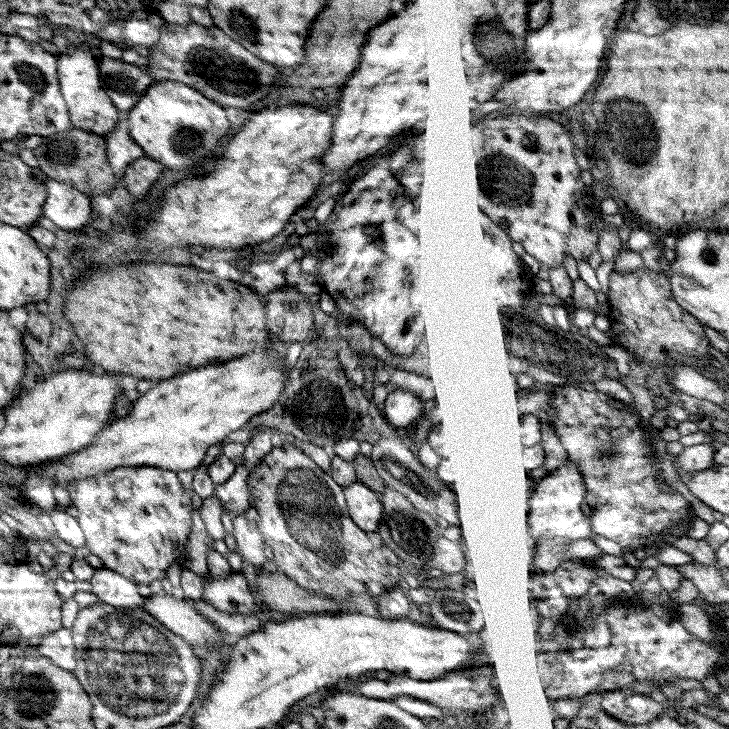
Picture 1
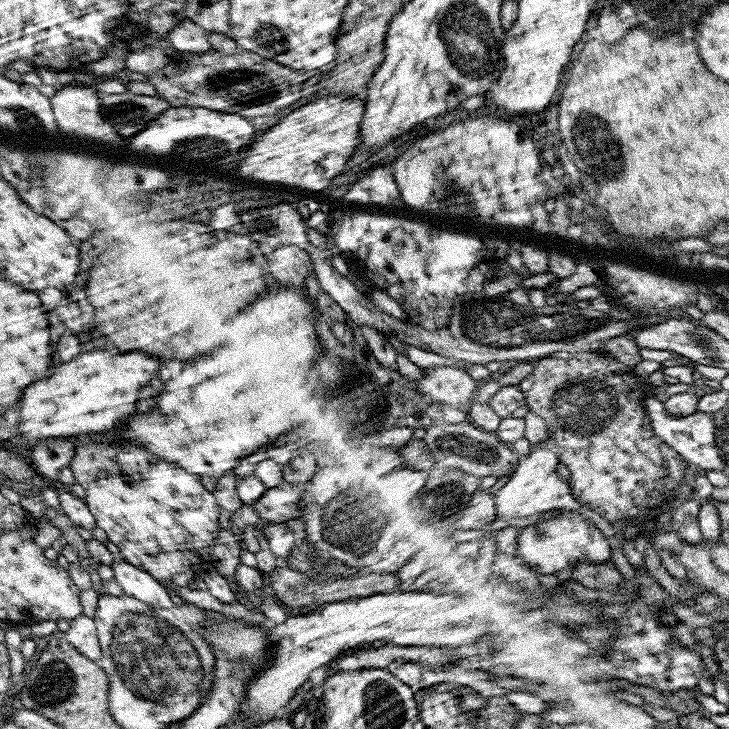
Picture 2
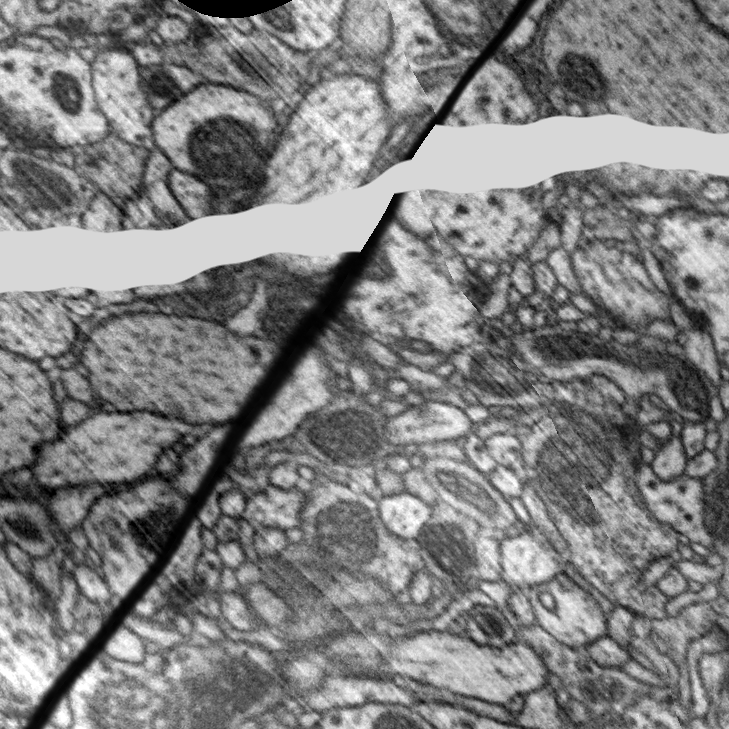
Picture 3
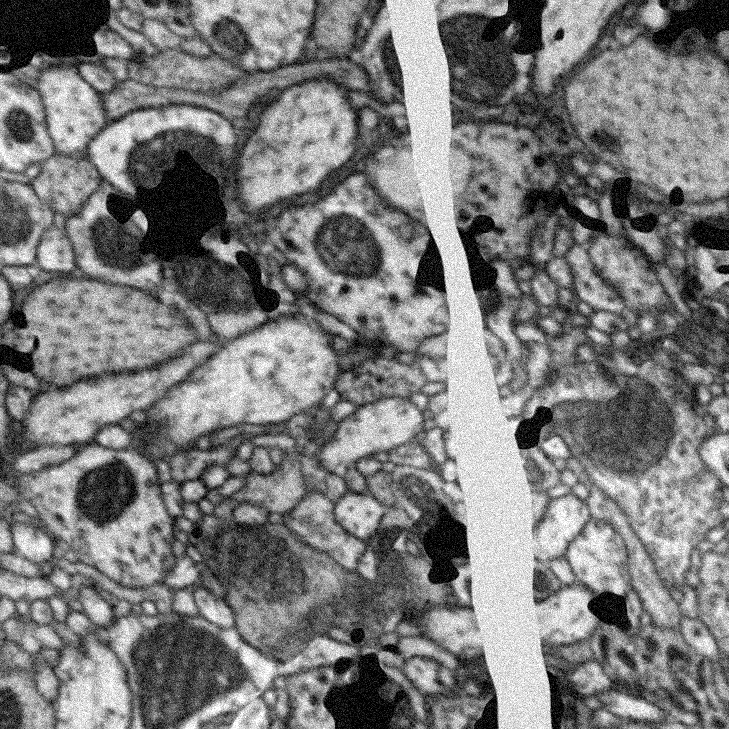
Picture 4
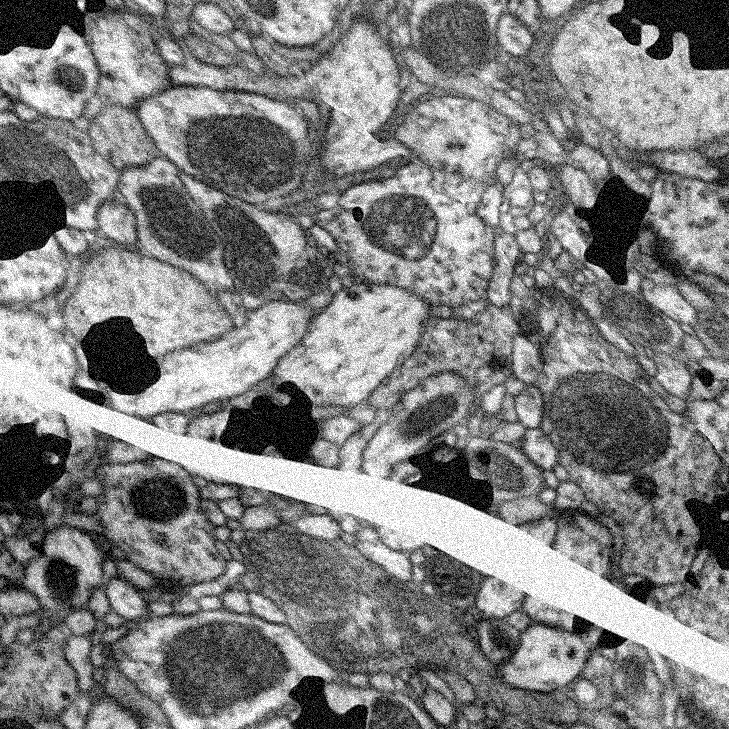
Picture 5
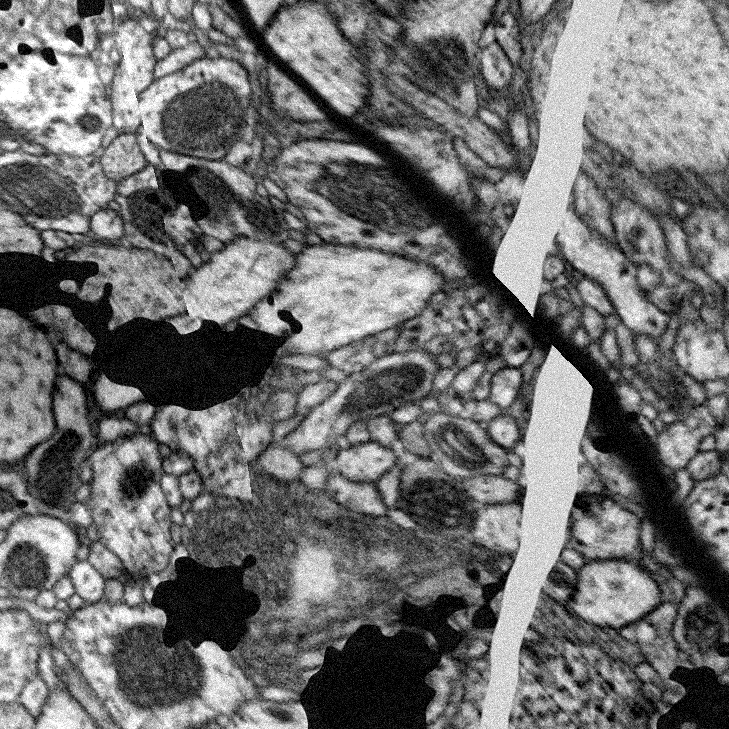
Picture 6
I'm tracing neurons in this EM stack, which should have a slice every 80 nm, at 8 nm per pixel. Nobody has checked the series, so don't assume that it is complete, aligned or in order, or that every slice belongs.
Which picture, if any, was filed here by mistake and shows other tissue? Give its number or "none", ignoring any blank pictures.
none

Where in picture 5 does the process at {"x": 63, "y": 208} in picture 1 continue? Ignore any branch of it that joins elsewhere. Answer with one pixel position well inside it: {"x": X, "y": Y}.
{"x": 118, "y": 222}

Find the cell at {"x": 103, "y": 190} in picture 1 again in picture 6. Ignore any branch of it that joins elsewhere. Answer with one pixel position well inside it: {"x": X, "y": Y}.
{"x": 123, "y": 159}

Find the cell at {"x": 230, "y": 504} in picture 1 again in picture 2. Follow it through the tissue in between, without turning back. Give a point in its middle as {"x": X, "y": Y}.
{"x": 280, "y": 505}

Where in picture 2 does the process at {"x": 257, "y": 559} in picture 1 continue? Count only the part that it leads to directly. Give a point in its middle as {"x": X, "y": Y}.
{"x": 281, "y": 541}

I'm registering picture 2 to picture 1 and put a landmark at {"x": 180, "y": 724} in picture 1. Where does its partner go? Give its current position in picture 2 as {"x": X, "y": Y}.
{"x": 204, "y": 718}

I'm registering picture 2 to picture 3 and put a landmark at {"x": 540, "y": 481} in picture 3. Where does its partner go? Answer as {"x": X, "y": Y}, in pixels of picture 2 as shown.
{"x": 543, "y": 419}

